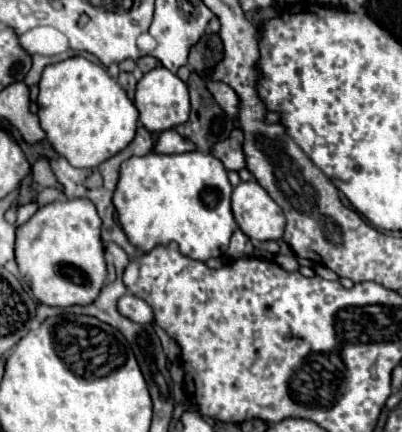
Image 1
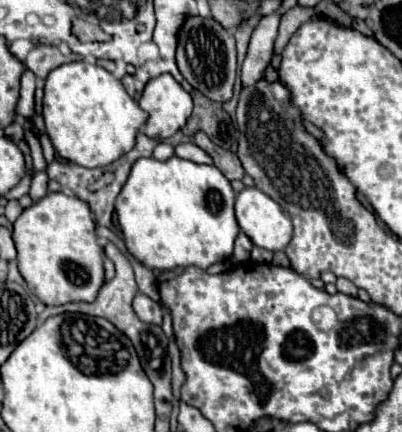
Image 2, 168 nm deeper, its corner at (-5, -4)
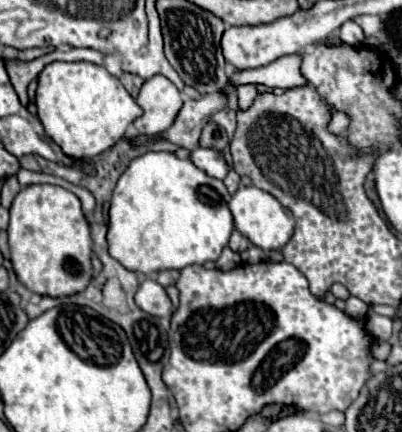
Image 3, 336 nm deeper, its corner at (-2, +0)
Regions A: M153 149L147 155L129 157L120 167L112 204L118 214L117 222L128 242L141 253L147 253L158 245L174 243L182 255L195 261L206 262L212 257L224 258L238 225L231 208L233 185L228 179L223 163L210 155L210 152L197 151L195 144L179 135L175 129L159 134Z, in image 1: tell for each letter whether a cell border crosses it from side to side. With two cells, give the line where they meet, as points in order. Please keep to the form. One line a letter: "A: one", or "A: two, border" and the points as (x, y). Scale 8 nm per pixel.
A: two, border (153, 151), (162, 153), (196, 151)

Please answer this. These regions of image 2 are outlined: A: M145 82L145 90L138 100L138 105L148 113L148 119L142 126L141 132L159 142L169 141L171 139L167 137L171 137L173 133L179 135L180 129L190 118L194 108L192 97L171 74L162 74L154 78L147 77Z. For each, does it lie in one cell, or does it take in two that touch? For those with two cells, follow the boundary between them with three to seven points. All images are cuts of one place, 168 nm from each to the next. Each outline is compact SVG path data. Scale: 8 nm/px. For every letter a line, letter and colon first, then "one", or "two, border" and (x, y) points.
A: one

